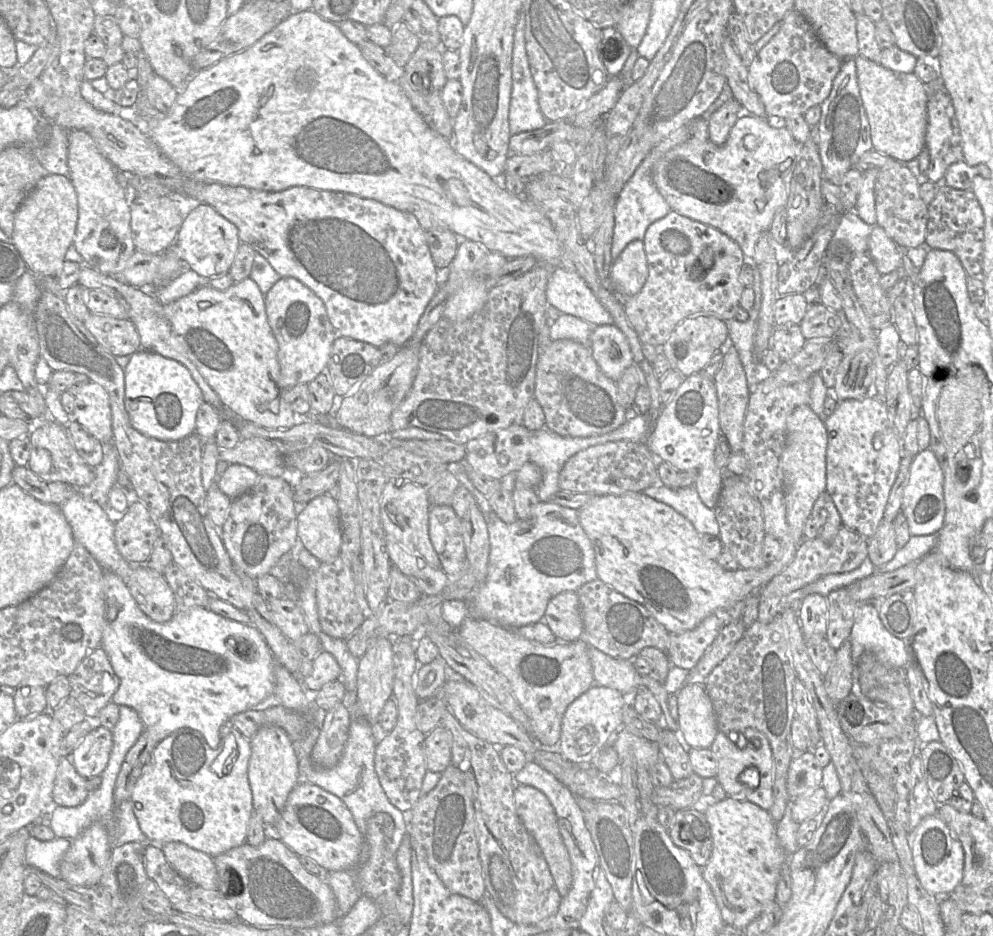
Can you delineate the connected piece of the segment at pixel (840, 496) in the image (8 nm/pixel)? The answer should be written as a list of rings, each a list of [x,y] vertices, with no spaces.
[[[873,394],[861,399],[839,400],[824,424],[828,435],[826,491],[831,495],[843,525],[869,539],[883,521],[900,469],[902,439],[895,432],[883,398]]]

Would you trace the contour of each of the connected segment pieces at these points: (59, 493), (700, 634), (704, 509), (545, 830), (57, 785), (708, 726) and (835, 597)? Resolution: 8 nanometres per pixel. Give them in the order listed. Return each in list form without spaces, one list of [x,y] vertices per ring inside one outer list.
[[[16,465],[12,470],[12,482],[38,501],[62,505],[70,499],[77,488],[60,481],[46,481],[26,466]]]
[[[711,614],[692,630],[671,632],[665,651],[671,666],[694,668],[723,627],[724,623]]]
[[[656,484],[646,488],[642,493],[675,509],[692,523],[699,534],[720,536],[714,509],[704,505],[695,486],[671,489]]]
[[[516,785],[514,800],[519,818],[545,857],[559,894],[566,896],[572,885],[572,867],[553,806],[545,794],[528,785]]]
[[[67,756],[60,758],[52,792],[54,803],[65,807],[81,805],[89,795],[86,784],[87,778],[77,773]]]
[[[686,684],[676,694],[679,726],[686,743],[710,748],[717,733],[712,702],[702,684]]]
[[[846,588],[832,591],[828,597],[828,623],[826,639],[838,650],[849,639],[855,621],[858,604],[850,597]]]

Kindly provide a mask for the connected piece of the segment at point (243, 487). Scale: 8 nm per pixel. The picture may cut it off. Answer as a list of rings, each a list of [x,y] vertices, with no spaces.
[[[231,463],[217,478],[217,485],[225,495],[233,500],[252,488],[258,478],[259,475],[250,467]]]

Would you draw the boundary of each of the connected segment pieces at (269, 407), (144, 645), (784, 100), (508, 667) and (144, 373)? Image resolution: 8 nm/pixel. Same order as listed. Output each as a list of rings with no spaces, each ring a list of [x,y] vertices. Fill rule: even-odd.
[[[248,277],[239,282],[235,282],[226,290],[217,290],[208,285],[201,286],[190,294],[163,306],[163,311],[165,317],[171,325],[172,334],[176,339],[176,350],[185,355],[195,364],[201,375],[205,378],[211,388],[217,393],[224,406],[230,408],[242,419],[268,429],[290,428],[295,424],[301,424],[305,421],[315,421],[310,420],[310,418],[312,418],[310,415],[295,414],[290,408],[290,406],[283,399],[284,391],[289,388],[284,388],[281,381],[280,365],[277,356],[278,343],[273,335],[273,332],[267,320],[265,308],[265,294],[261,292],[258,285],[253,281],[252,278]]]
[[[108,570],[103,571],[103,591],[107,608],[101,648],[120,680],[112,702],[134,709],[149,737],[160,742],[180,728],[190,728],[200,732],[208,745],[216,749],[221,742],[221,726],[229,723],[234,715],[273,706],[267,699],[274,693],[275,658],[264,636],[254,625],[224,618],[206,607],[176,611],[169,621],[155,622],[139,608],[124,581]],[[233,636],[241,636],[253,643],[257,658],[248,659],[246,656],[251,656],[249,650],[242,653]]]
[[[795,8],[786,12],[778,32],[748,66],[748,83],[762,101],[769,117],[788,119],[820,105],[829,95],[842,59],[830,53],[810,23]]]
[[[467,617],[455,630],[459,636],[509,681],[514,696],[529,717],[530,736],[538,745],[557,746],[561,724],[568,706],[594,683],[589,646],[583,639],[574,642],[540,643],[485,619]]]
[[[140,348],[130,355],[130,360],[124,367],[124,378],[124,403],[134,429],[148,437],[163,441],[180,440],[195,433],[197,411],[204,398],[200,387],[184,365],[156,352]]]

